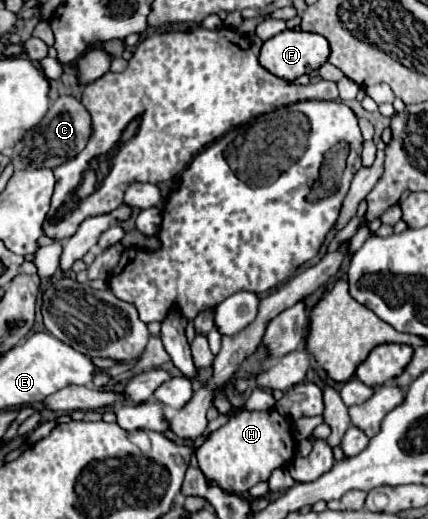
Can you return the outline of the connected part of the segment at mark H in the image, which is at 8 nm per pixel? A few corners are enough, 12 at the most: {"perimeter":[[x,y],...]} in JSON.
{"perimeter":[[277,410],[239,412],[195,456],[209,484],[243,496],[291,464]]}

